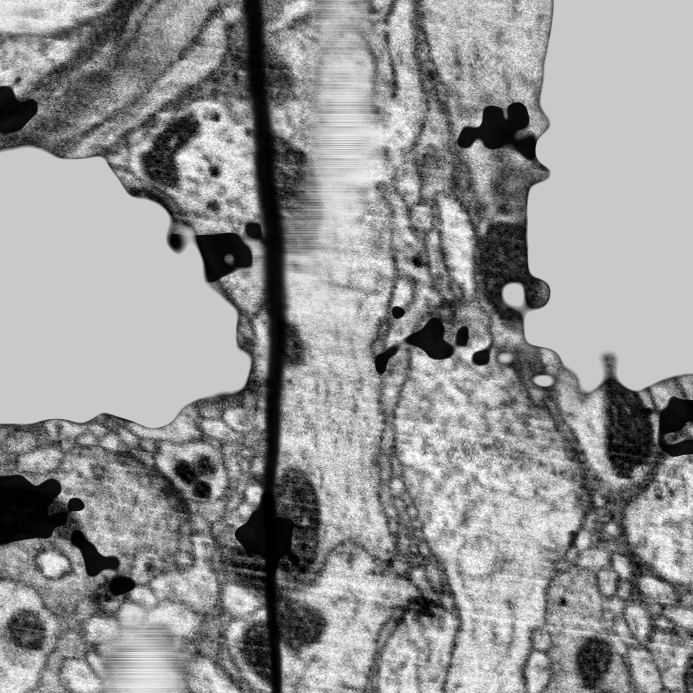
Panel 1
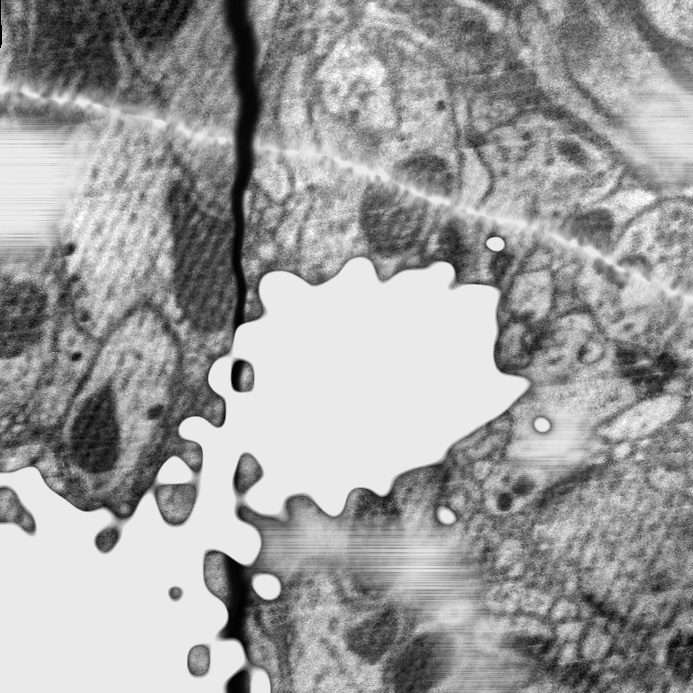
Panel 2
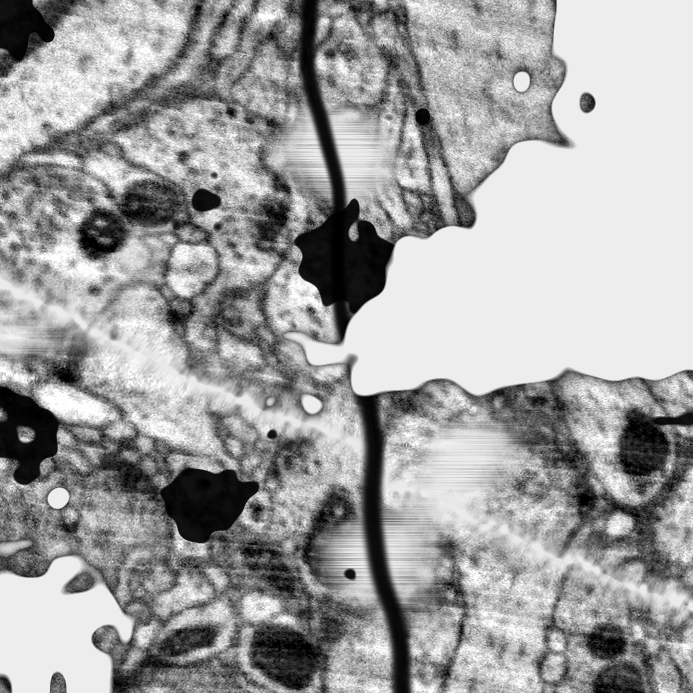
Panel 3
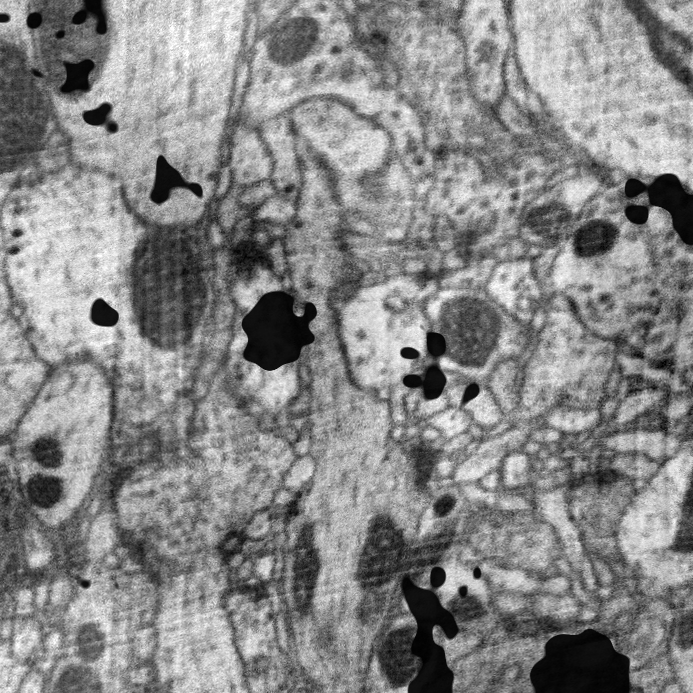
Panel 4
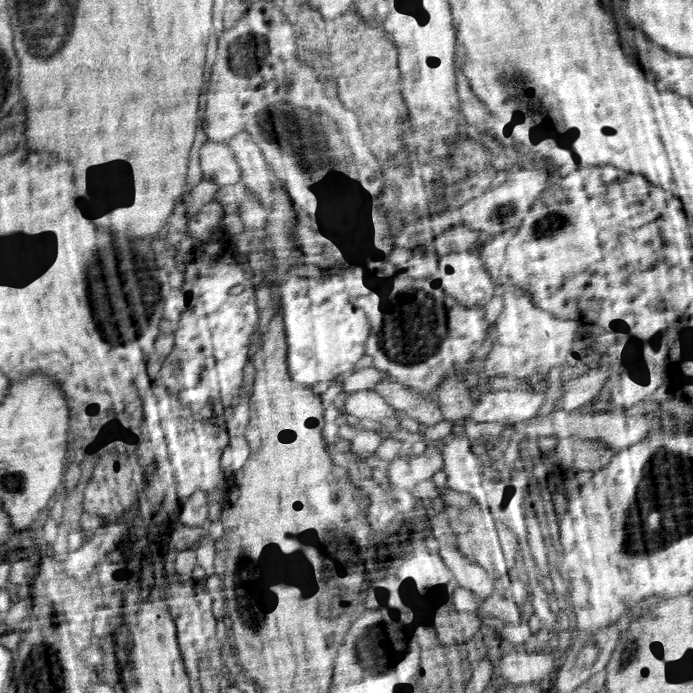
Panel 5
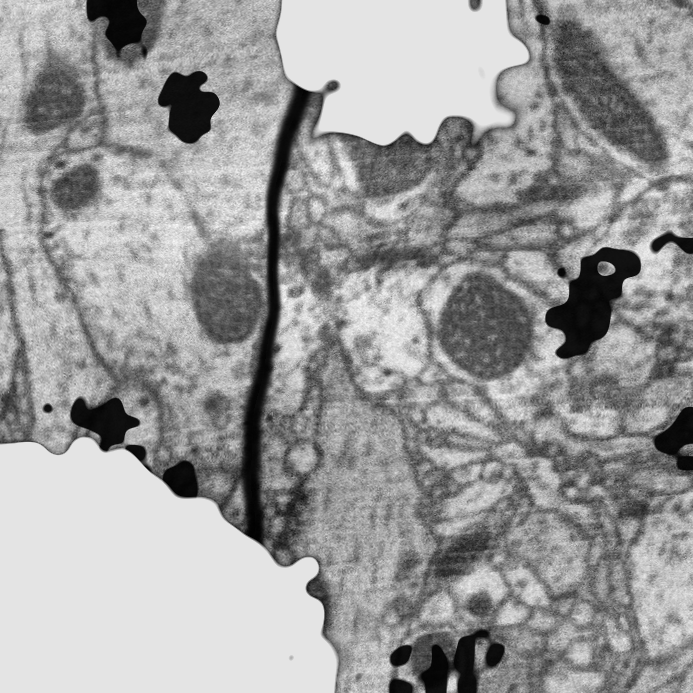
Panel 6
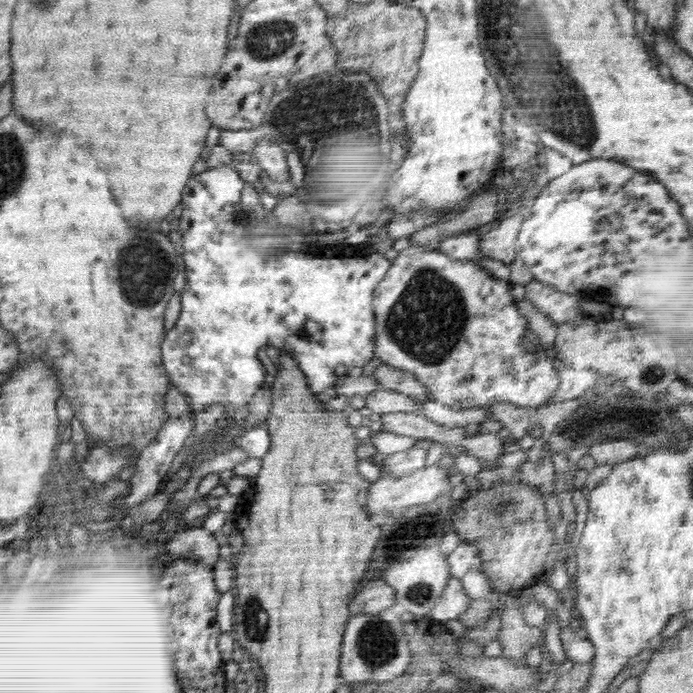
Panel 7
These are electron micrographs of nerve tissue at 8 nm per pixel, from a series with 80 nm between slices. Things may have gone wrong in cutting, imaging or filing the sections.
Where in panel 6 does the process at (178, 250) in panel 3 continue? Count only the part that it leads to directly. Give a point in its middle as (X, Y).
(529, 266)

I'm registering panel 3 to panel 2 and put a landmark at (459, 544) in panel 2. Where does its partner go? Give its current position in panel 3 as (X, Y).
(250, 531)

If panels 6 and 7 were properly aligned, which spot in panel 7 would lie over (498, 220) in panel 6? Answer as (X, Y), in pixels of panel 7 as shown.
(442, 209)

